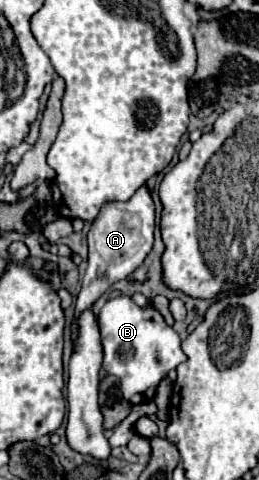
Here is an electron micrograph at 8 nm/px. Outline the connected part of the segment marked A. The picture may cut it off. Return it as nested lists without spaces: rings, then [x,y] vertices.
[[[141,187],[131,197],[131,201],[125,203],[111,201],[101,207],[97,219],[91,223],[91,229],[87,233],[89,261],[87,261],[87,271],[83,275],[83,287],[75,303],[75,319],[71,323],[73,341],[77,339],[77,317],[85,309],[89,309],[113,283],[127,279],[143,263],[145,255],[151,251],[153,245],[153,229],[155,229],[155,205],[151,201],[147,187]]]

